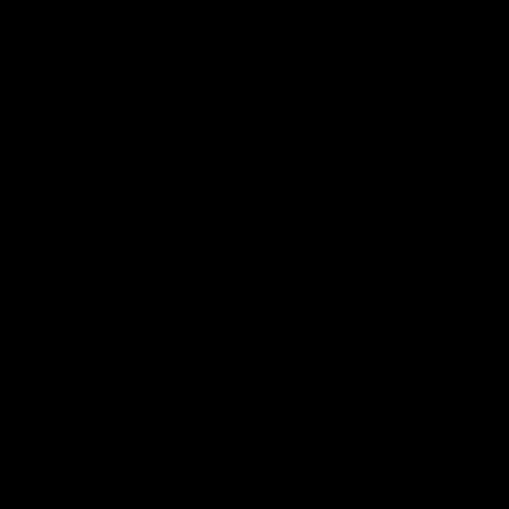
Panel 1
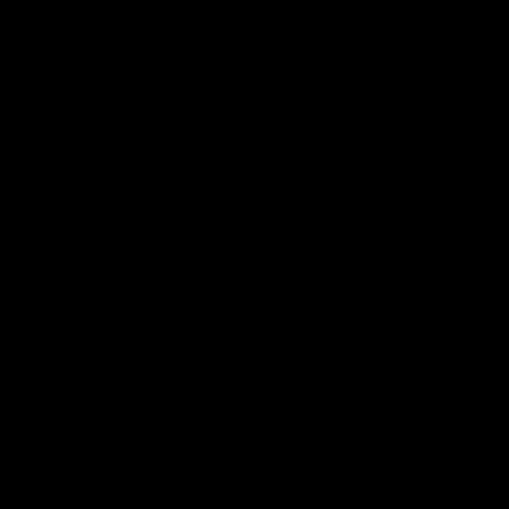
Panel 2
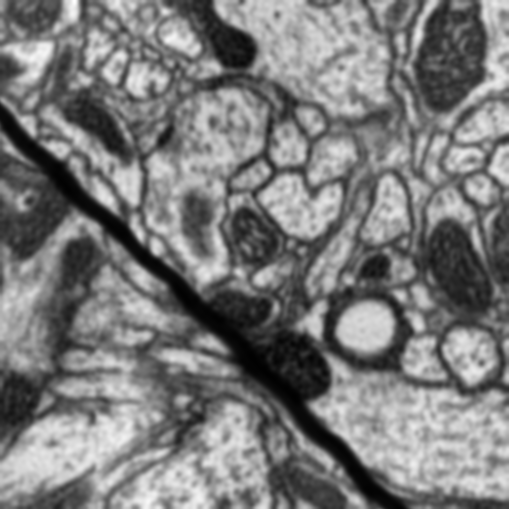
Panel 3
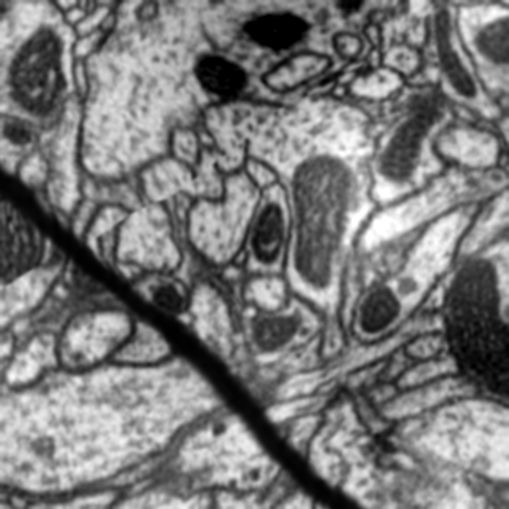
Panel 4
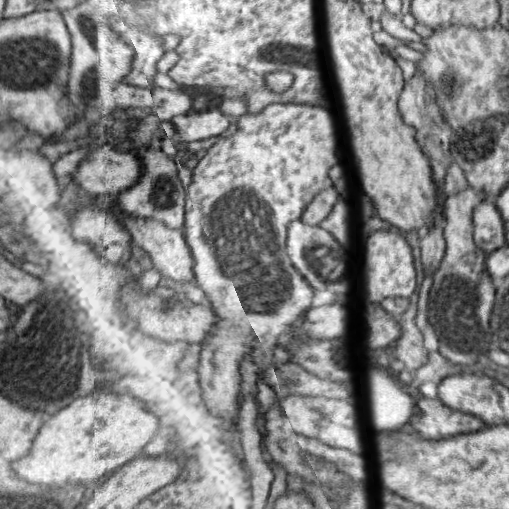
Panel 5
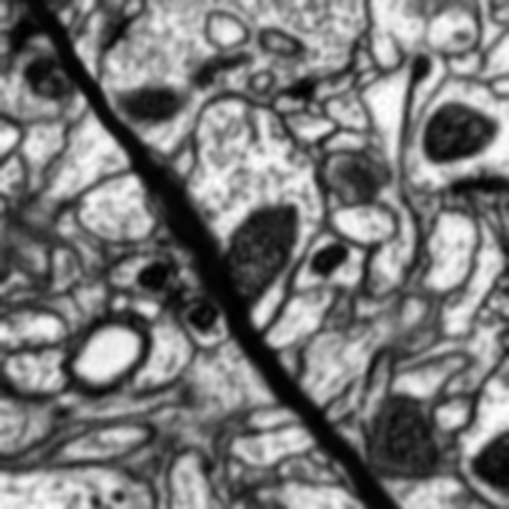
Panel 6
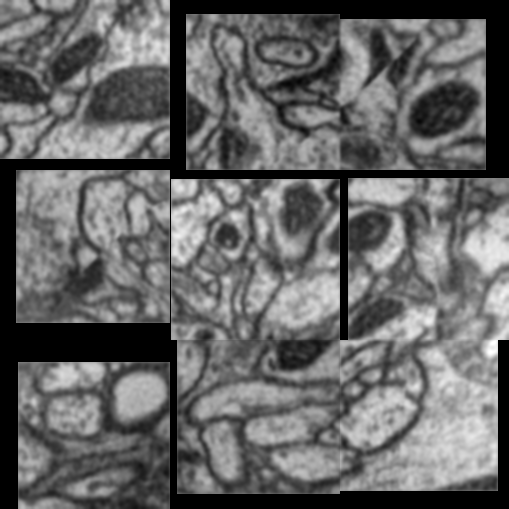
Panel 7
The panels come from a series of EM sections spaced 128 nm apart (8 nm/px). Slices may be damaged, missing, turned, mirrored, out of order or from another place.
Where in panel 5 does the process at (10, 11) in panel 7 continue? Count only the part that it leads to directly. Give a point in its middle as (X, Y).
(432, 10)

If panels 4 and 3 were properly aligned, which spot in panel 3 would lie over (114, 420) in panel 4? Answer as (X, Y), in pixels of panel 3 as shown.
(453, 445)

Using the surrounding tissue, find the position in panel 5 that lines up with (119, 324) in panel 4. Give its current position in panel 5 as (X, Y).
(454, 391)

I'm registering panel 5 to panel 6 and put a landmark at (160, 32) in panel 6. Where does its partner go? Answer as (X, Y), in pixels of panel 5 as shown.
(343, 43)

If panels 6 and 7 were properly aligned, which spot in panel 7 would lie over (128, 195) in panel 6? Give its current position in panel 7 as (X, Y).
(112, 202)

